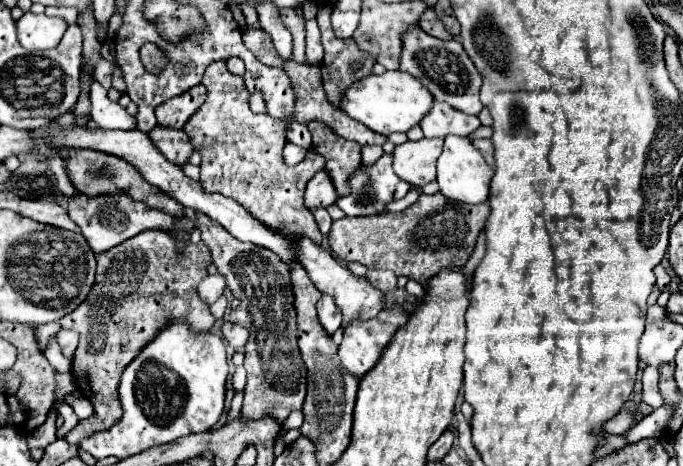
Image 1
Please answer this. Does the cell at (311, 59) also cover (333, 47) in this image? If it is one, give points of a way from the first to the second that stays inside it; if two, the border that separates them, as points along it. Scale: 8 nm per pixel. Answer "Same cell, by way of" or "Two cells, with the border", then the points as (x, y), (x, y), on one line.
Two cells, with the border (316, 19), (321, 31), (322, 47), (324, 48), (324, 58), (320, 66)

